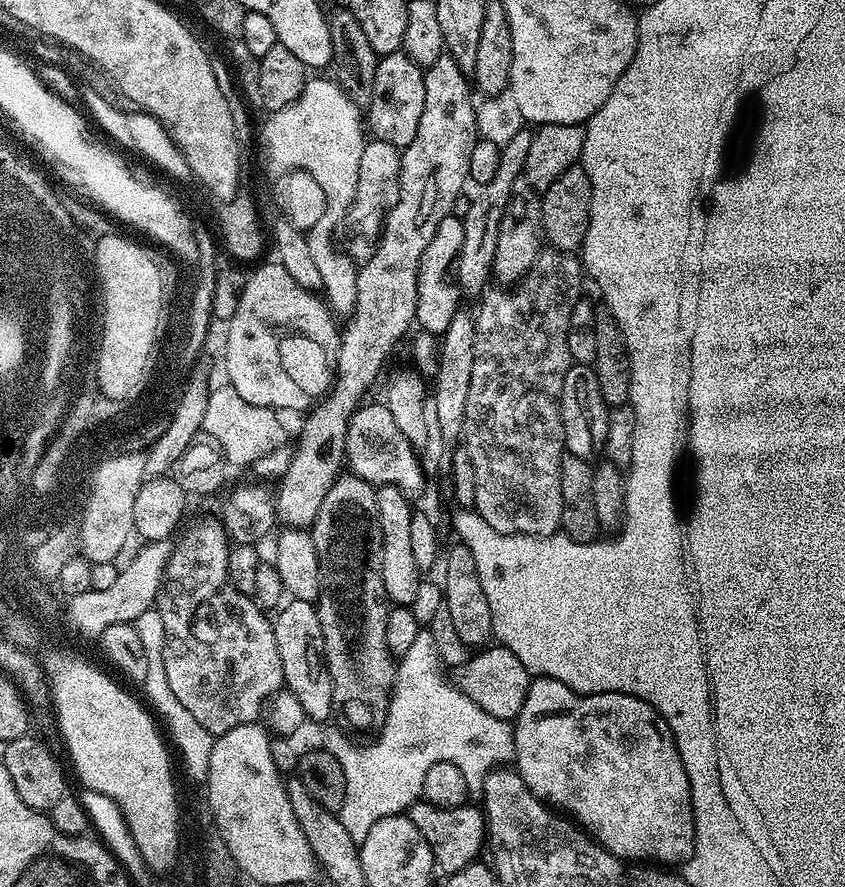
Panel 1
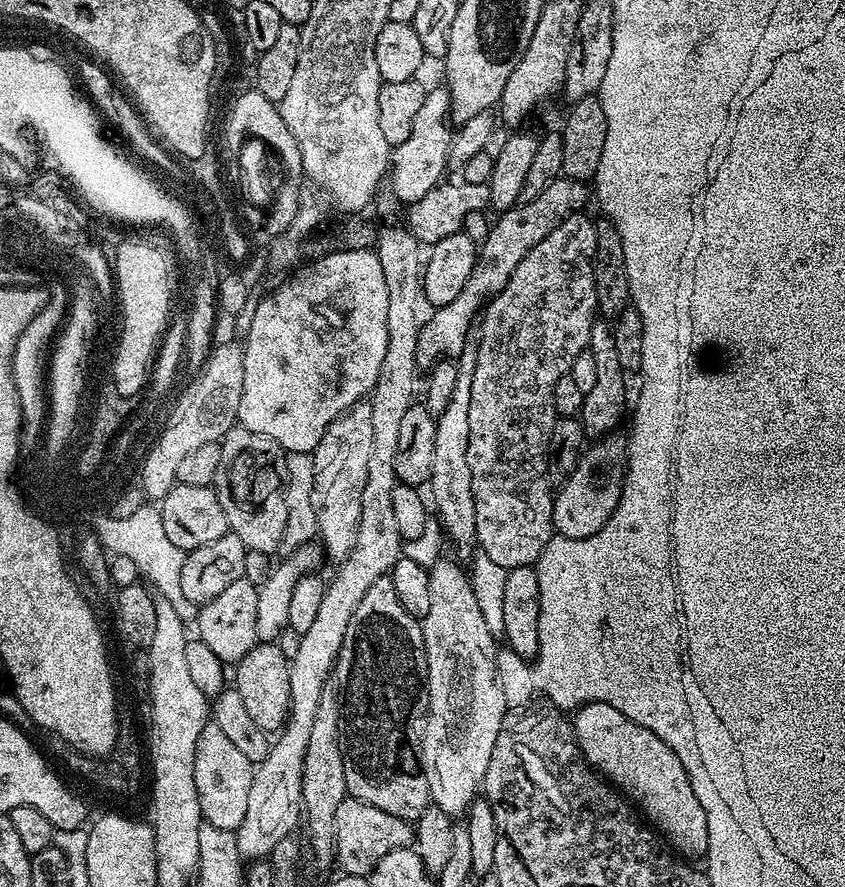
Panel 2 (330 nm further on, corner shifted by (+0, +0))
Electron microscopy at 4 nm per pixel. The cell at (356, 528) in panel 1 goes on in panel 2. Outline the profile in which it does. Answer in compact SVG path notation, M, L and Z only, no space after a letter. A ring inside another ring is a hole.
M391 575L378 578L378 582L374 582L374 586L370 586L370 590L366 590L366 594L362 594L362 602L358 602L358 606L354 609L354 614L350 614L350 622L346 626L346 638L340 647L339 656L336 657L336 667L334 672L336 678L339 678L340 680L340 684L338 683L338 699L340 701L340 746L344 750L344 769L346 770L346 786L348 787L348 796L353 800L361 800L362 802L366 802L370 806L378 806L378 810L386 810L386 814L394 814L394 818L402 818L403 820L414 822L430 806L428 783L426 782L426 774L420 765L420 753L418 751L418 745L422 735L422 721L426 716L426 681L428 678L428 663L426 662L426 650L424 649L424 630L421 621L417 619L417 617L410 615L410 613L406 610L402 610L402 602L398 602L398 594L394 594L394 582L392 581Z

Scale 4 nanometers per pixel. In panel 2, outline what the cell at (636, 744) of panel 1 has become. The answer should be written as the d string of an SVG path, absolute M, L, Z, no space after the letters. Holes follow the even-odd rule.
M606 702L581 704L575 709L571 722L585 760L639 809L643 819L681 857L707 857L708 831L705 811L694 794L690 778L678 760L678 755L670 750L670 746L666 746L666 742L662 742L662 738L658 738L658 734L626 718L622 710L614 710L614 706Z

